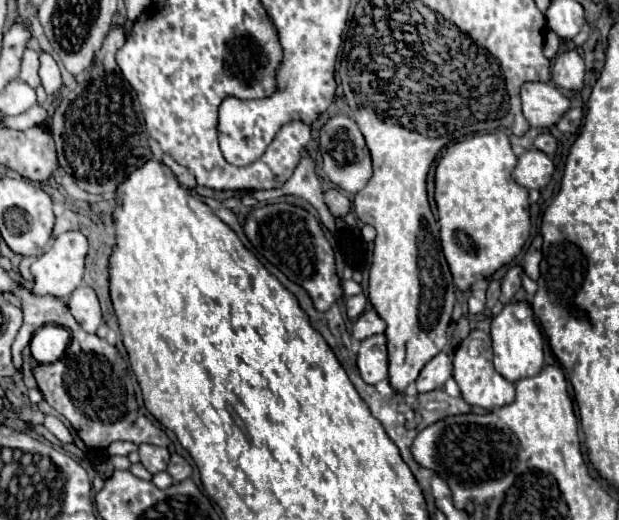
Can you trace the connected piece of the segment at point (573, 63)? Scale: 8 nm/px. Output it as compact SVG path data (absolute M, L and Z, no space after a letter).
M569 49L569 51L561 53L551 67L553 83L561 89L581 91L583 89L583 71L585 71L583 57L579 55L577 49Z

